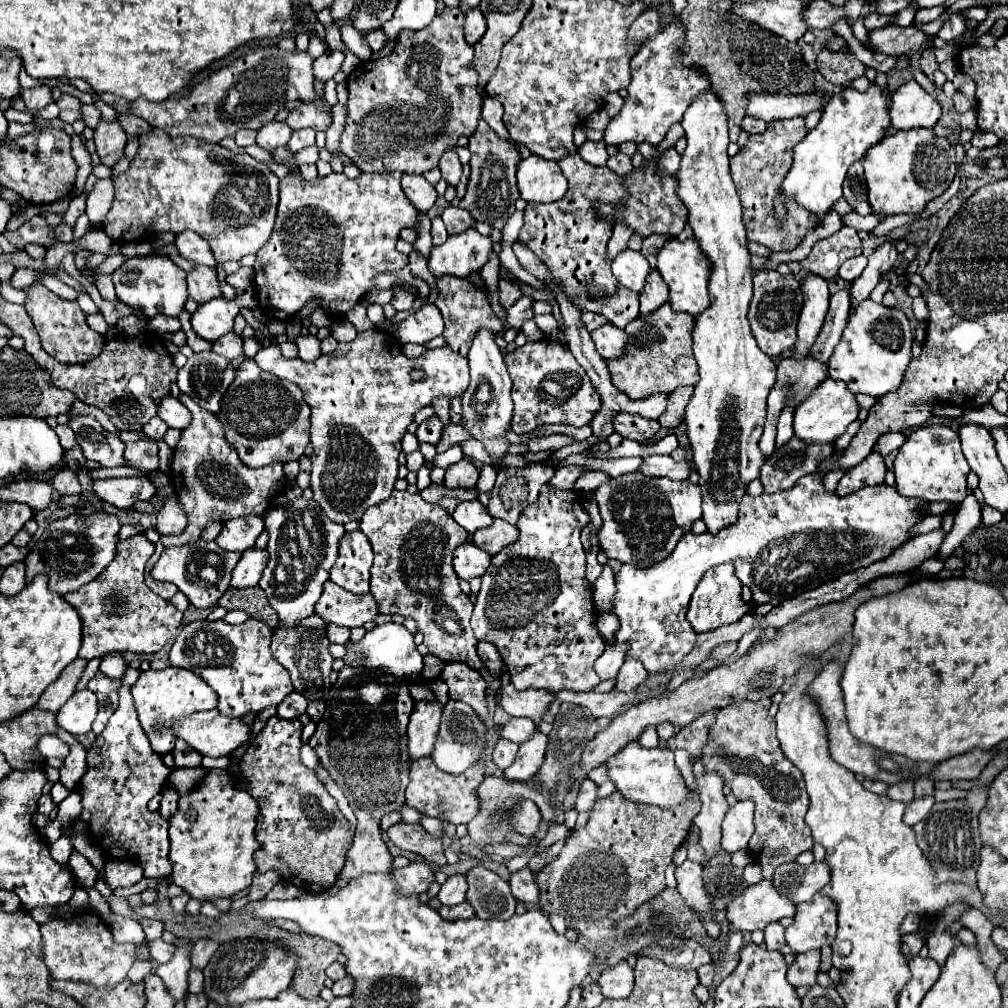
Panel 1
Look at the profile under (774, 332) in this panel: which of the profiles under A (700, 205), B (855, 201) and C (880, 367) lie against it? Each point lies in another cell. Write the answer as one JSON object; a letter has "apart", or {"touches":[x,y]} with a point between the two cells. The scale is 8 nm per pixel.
{"A":{"touches":[750,324]},"B":"apart","C":"apart"}

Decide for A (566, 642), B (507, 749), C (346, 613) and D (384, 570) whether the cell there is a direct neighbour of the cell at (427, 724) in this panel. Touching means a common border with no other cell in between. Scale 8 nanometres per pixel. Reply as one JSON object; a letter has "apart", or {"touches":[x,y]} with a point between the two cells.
{"A":"apart","B":"apart","C":"apart","D":"apart"}

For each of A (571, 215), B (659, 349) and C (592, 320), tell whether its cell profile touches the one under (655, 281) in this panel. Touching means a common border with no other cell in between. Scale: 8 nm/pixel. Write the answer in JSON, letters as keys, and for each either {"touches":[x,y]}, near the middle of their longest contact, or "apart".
{"A":{"touches":[639,303]},"B":{"touches":[653,310]},"C":"apart"}

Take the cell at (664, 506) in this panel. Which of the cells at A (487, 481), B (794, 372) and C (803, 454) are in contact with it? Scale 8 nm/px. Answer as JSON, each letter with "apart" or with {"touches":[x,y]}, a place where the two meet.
{"A":"apart","B":"apart","C":"apart"}

